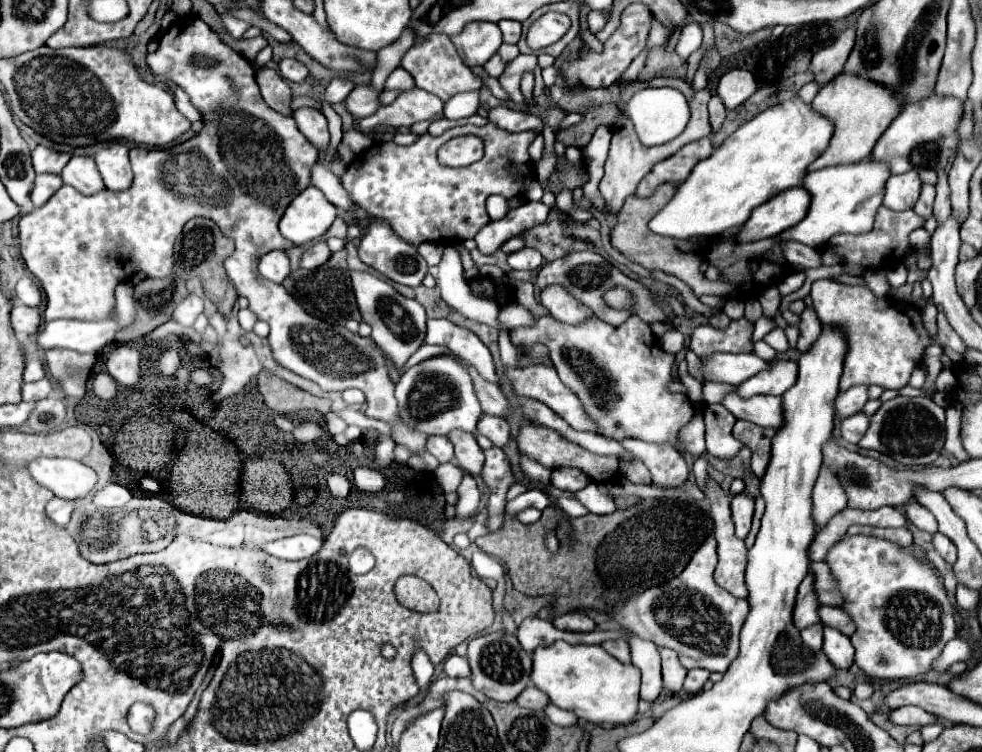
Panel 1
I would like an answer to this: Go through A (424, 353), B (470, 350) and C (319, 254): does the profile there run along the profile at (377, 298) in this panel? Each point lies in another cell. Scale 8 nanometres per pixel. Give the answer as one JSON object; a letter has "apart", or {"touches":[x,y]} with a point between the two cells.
{"A":{"touches":[410,356]},"B":{"touches":[425,329]},"C":"apart"}

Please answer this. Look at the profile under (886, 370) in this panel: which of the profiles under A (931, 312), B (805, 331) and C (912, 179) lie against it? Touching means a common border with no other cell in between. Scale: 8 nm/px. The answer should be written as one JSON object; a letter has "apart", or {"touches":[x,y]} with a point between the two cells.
{"A":{"touches":[925,325]},"B":{"touches":[816,315]},"C":"apart"}

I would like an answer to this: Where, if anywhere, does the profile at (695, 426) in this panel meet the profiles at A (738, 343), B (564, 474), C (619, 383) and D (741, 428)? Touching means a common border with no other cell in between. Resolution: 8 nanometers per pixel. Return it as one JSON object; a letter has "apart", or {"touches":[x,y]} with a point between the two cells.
{"A":"apart","B":"apart","C":{"touches":[682,428]},"D":"apart"}

